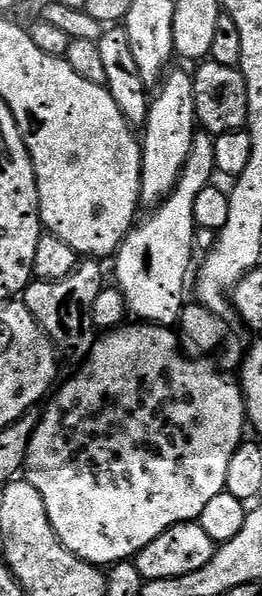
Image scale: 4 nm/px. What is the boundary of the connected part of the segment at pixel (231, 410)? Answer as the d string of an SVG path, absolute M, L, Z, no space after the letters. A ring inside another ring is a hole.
M147 321L133 322L133 327L121 325L93 342L87 352L88 360L77 369L64 384L59 384L60 392L47 400L48 408L44 416L39 416L32 440L28 442L28 458L26 460L26 478L28 482L42 493L42 501L46 505L46 513L50 517L50 525L56 536L79 559L97 565L113 565L124 560L131 560L150 541L154 541L162 533L166 533L176 523L191 523L199 520L202 509L218 493L225 491L226 469L230 465L230 457L240 444L245 442L246 412L244 410L244 393L239 382L228 375L223 375L208 357L189 357L184 354L177 332L170 327L161 327Z

